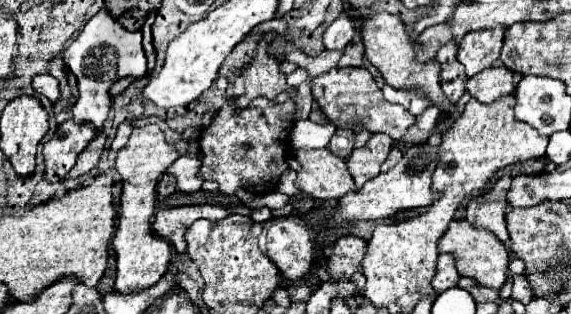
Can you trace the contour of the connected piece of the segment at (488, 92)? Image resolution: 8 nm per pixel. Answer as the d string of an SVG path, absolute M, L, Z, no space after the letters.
M493 66L487 68L485 72L479 72L477 76L471 76L467 82L467 90L479 102L493 102L499 96L511 94L515 90L513 76L515 76L513 70L505 66Z

